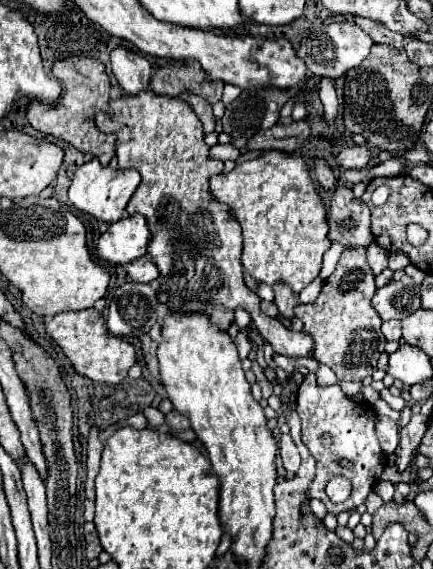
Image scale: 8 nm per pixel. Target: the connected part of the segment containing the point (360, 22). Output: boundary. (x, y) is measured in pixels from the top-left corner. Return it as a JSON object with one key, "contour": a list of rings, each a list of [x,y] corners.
{"contour":[[[356,17],[354,23],[356,23],[358,27],[362,27],[362,29],[364,29],[372,39],[374,39],[374,43],[384,43],[384,45],[398,47],[398,49],[404,47],[404,43],[402,43],[402,35],[398,35],[398,33],[386,29],[382,23],[378,23],[378,21],[374,21],[374,19]]]}

